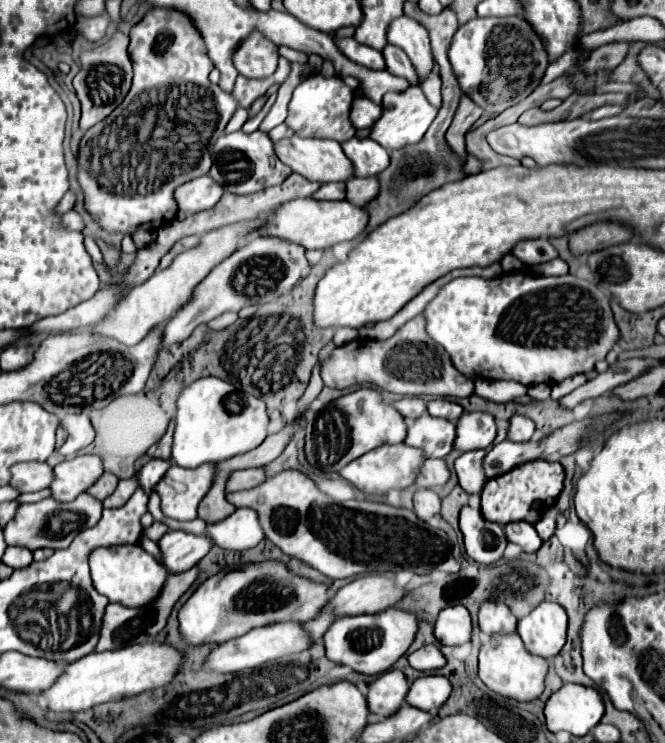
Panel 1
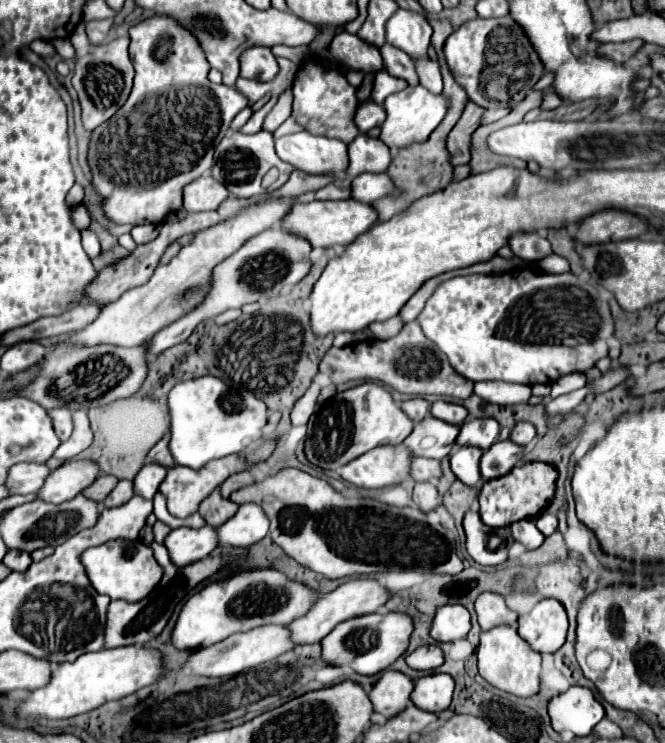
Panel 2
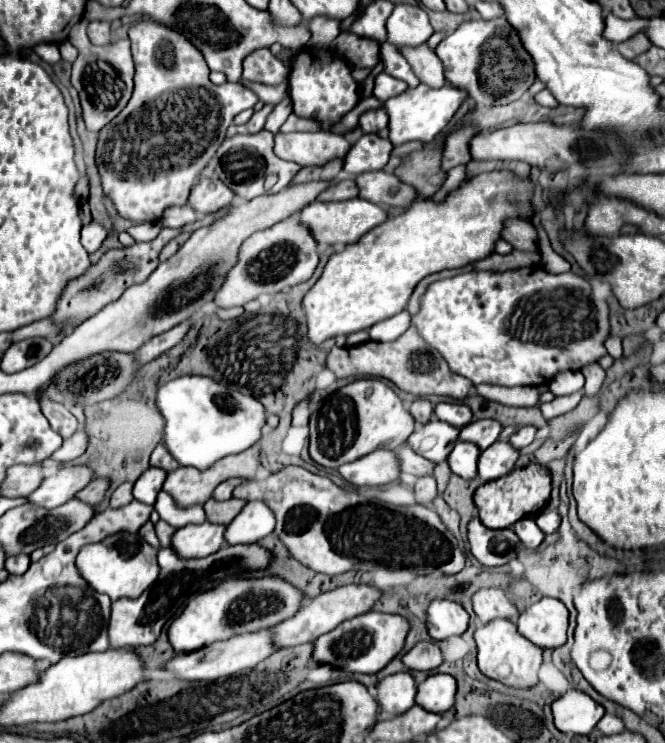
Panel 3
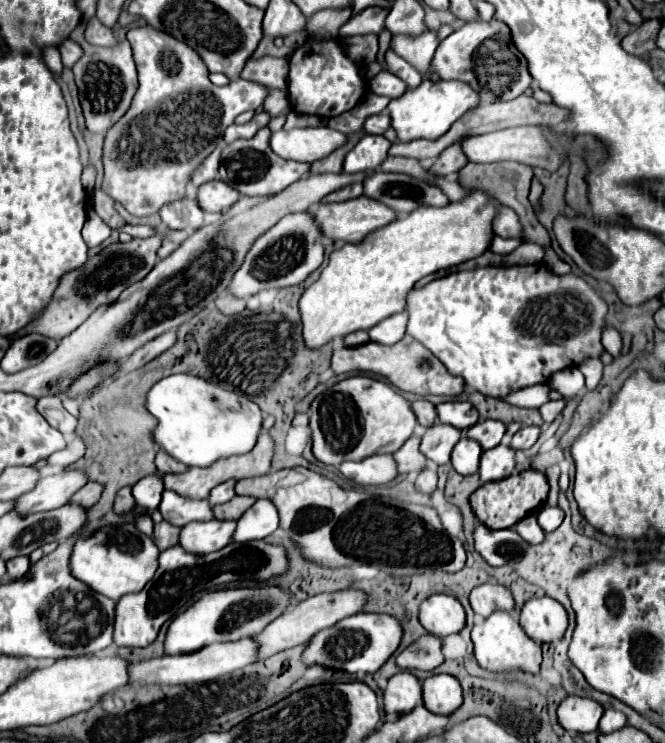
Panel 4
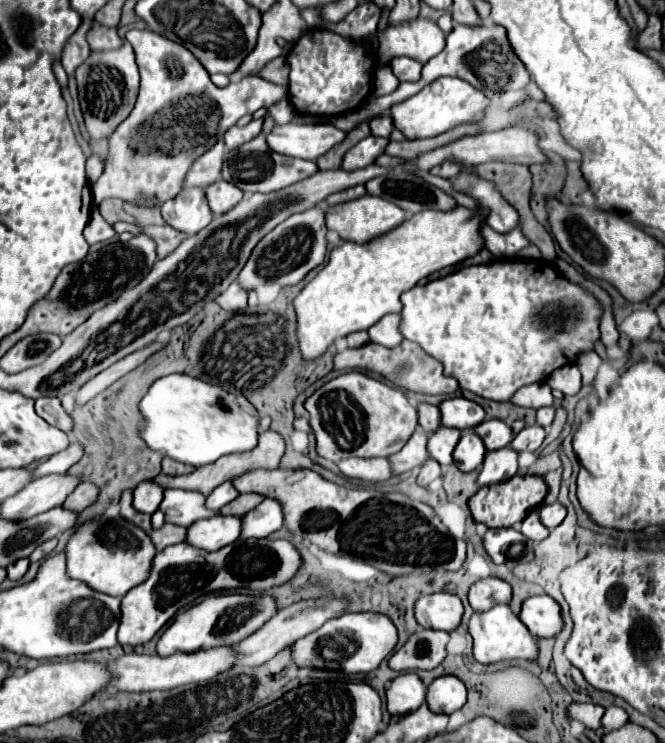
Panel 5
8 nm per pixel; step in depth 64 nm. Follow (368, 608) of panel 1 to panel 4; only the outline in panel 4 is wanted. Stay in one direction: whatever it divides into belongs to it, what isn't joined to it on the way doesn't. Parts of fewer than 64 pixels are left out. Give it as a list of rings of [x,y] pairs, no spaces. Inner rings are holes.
[[[338,590],[338,592],[324,592],[324,594],[316,594],[304,602],[298,602],[294,606],[290,606],[278,620],[270,622],[258,636],[256,636],[256,642],[258,642],[258,660],[264,660],[280,650],[286,650],[286,648],[292,648],[292,646],[298,646],[298,644],[306,644],[312,636],[316,636],[316,632],[324,630],[324,628],[330,628],[332,624],[340,622],[342,618],[348,618],[348,616],[354,616],[356,612],[362,612],[362,608],[366,606],[368,602],[368,596],[364,590]]]

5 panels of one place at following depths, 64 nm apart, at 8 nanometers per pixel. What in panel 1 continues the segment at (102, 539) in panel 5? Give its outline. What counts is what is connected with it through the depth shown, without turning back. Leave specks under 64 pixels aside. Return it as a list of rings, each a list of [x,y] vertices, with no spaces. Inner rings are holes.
[[[124,544],[112,548],[98,548],[90,554],[90,572],[94,588],[104,594],[110,602],[120,602],[126,608],[140,608],[156,600],[164,580],[168,578],[166,568],[138,544]]]

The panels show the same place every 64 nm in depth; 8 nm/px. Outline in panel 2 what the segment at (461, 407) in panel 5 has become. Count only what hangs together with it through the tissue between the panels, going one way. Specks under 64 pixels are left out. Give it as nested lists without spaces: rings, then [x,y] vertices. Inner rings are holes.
[[[436,400],[430,406],[430,414],[434,418],[440,418],[440,420],[450,422],[450,424],[456,424],[456,426],[460,426],[466,420],[466,416],[468,416],[468,412],[466,412],[464,406],[452,404],[452,402],[444,402],[444,400]]]

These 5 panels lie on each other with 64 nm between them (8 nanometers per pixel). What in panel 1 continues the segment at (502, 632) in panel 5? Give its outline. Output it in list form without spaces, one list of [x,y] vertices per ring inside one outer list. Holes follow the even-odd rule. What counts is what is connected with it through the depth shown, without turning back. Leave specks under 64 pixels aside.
[[[518,634],[484,638],[484,644],[480,650],[478,676],[492,692],[518,702],[532,702],[544,692],[546,674],[548,674],[548,662],[540,656],[532,656],[530,652],[526,652],[522,638]]]

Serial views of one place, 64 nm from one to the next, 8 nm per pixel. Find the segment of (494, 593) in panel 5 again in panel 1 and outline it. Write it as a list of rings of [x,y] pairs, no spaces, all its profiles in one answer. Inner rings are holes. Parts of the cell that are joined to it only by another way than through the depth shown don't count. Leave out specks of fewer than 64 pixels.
[[[484,602],[478,612],[480,630],[488,636],[516,632],[516,616],[502,602]]]

